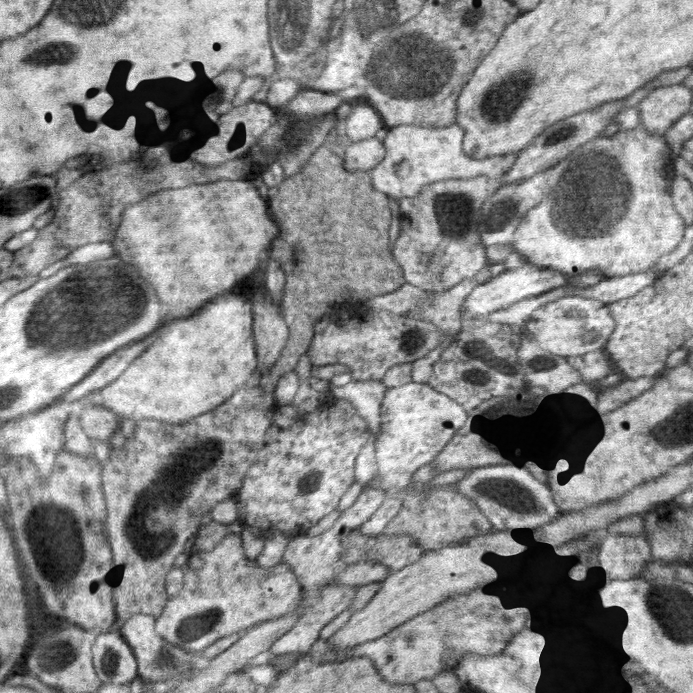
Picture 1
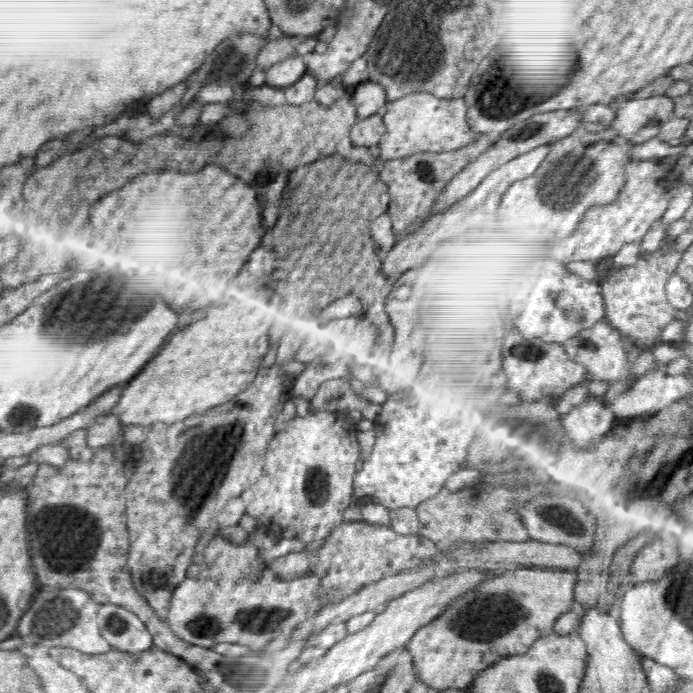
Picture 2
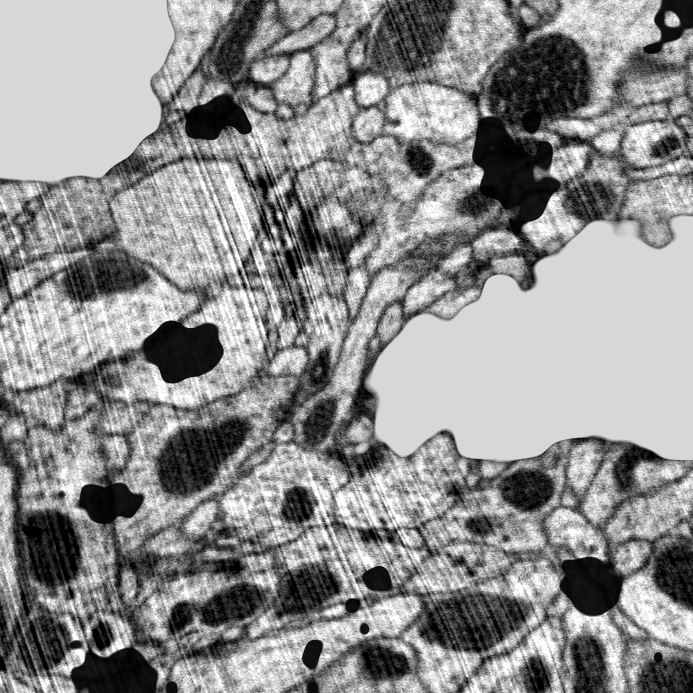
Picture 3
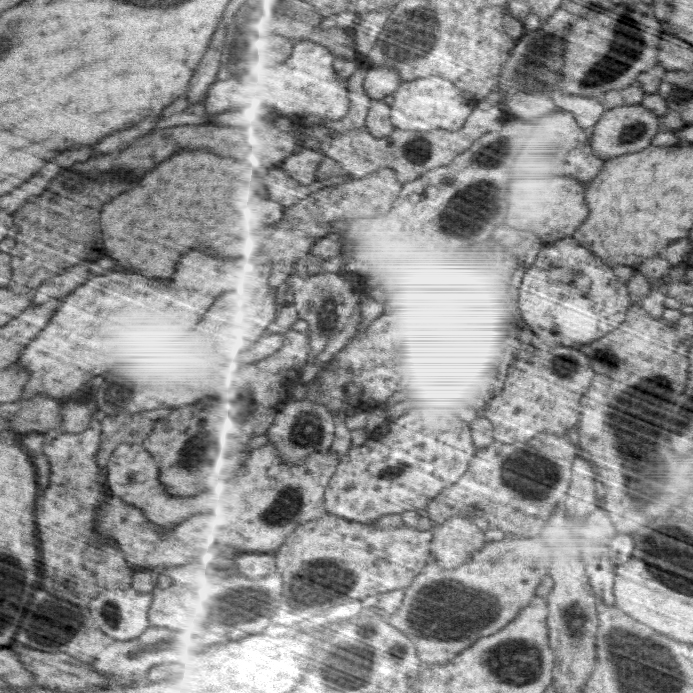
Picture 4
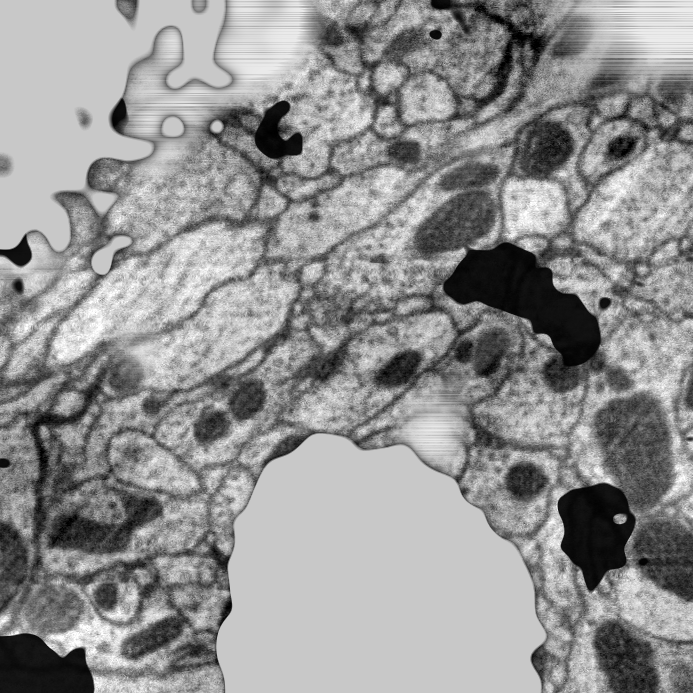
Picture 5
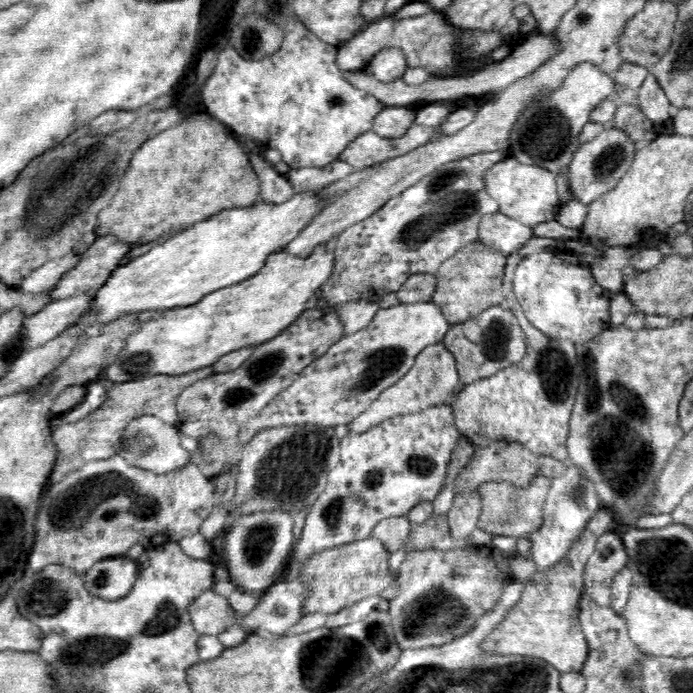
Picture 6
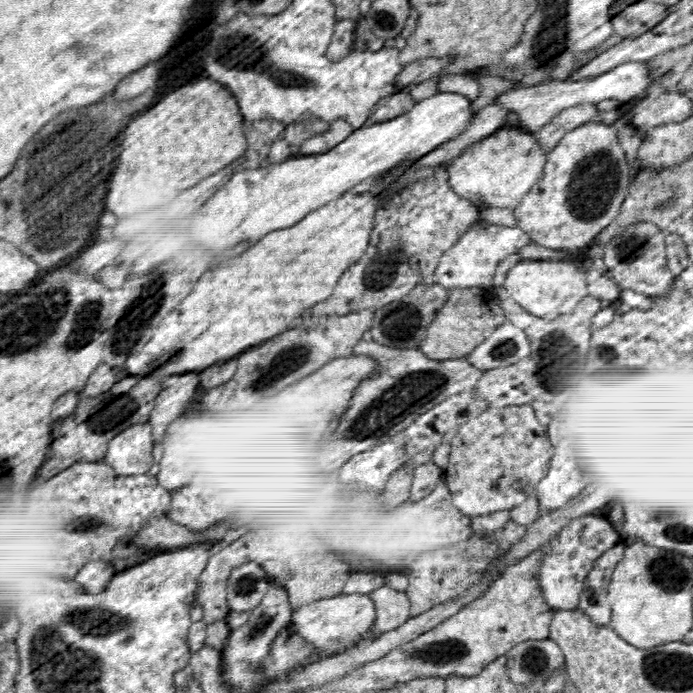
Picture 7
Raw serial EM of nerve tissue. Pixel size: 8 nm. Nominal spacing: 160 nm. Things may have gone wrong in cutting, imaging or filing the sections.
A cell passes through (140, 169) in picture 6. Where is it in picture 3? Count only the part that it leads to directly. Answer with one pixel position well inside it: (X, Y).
(198, 221)

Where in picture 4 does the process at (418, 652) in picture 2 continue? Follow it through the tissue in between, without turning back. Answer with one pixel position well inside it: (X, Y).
(444, 611)

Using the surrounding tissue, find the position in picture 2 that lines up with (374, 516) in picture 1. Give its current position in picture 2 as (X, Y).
(387, 525)

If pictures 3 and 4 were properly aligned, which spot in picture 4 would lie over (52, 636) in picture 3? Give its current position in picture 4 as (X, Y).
(64, 620)

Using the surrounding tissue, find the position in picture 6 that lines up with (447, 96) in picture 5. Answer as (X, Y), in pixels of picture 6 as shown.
(442, 101)

